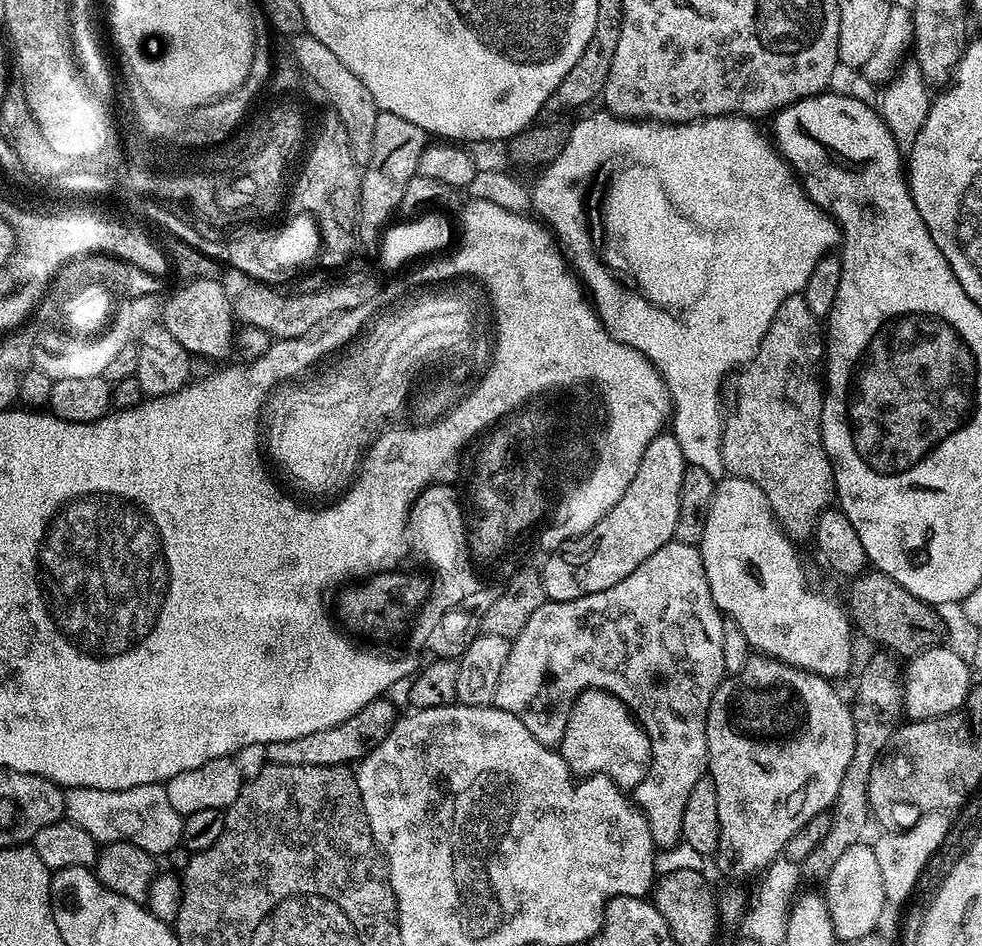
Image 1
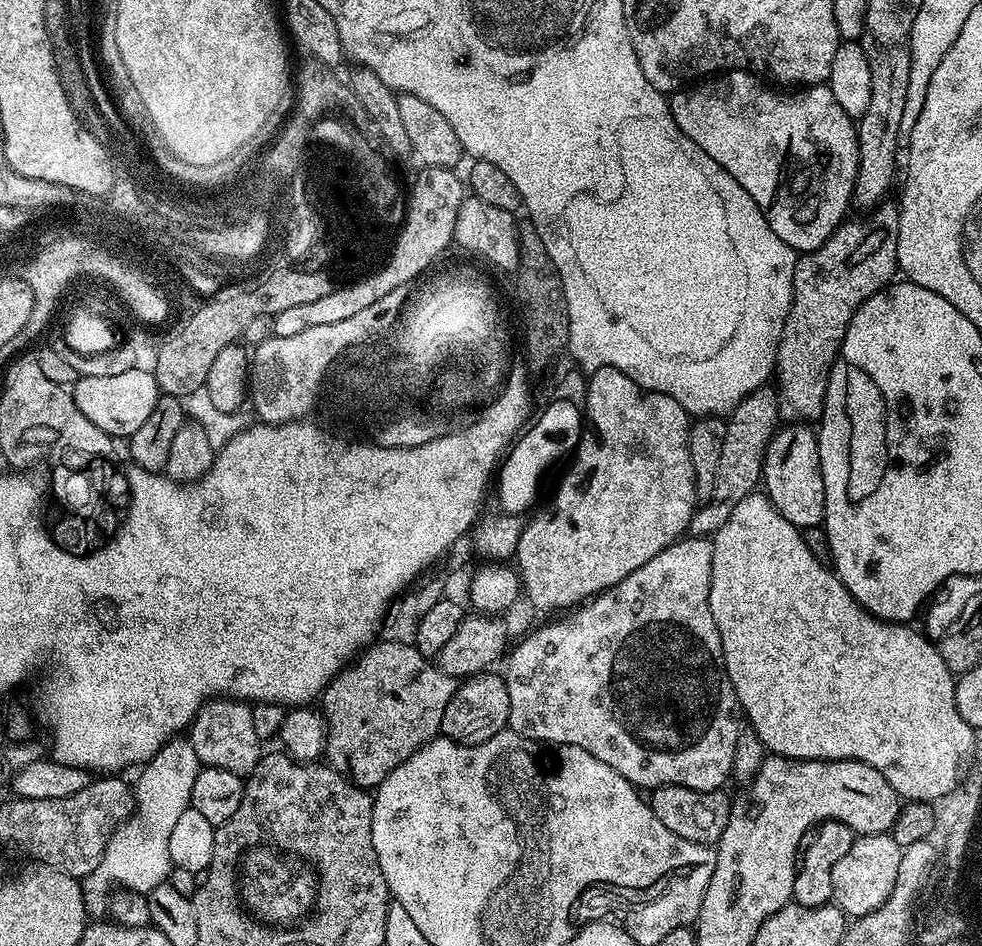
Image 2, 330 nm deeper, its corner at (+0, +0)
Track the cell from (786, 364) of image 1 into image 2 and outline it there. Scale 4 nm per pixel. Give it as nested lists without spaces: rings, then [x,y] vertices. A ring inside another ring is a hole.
[[[881,203],[867,213],[865,220],[845,219],[837,223],[832,237],[825,244],[817,246],[813,252],[799,257],[794,266],[792,305],[781,332],[780,345],[777,346],[774,371],[774,387],[778,393],[780,411],[792,422],[808,422],[819,417],[824,410],[824,395],[828,389],[828,379],[836,357],[844,341],[846,330],[856,311],[864,301],[869,300],[875,292],[881,292],[893,283],[898,265],[898,222],[900,209],[895,203]]]

